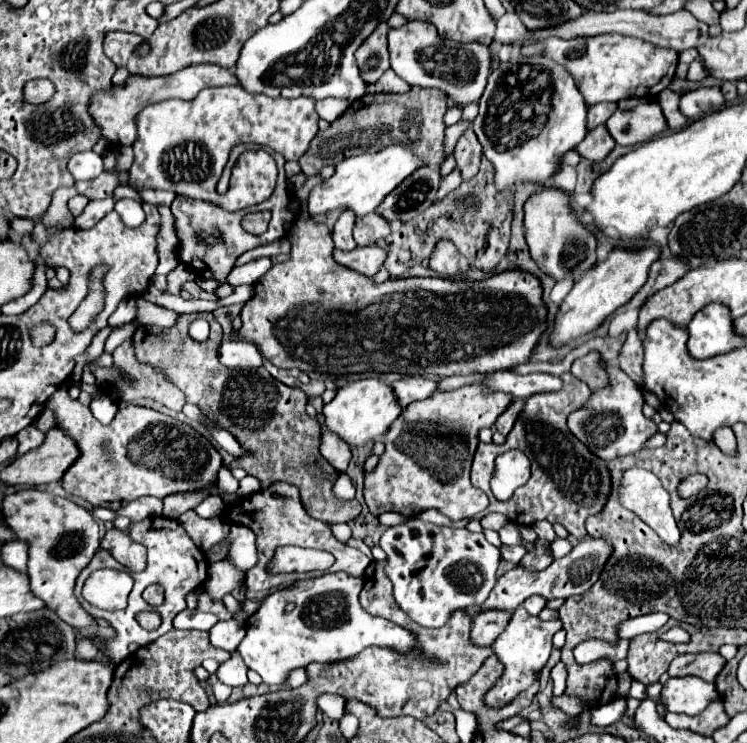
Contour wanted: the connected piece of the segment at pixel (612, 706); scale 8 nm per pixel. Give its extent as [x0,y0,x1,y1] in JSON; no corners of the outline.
[591,698,627,727]

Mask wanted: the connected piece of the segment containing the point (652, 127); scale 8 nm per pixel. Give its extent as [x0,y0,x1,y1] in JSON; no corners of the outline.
[605,102,667,146]

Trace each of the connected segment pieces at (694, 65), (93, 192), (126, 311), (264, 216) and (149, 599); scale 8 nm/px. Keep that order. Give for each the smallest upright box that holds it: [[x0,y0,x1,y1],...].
[[687,60,707,82],[77,172,119,200],[109,298,137,326],[243,212,271,234],[143,586,164,606]]

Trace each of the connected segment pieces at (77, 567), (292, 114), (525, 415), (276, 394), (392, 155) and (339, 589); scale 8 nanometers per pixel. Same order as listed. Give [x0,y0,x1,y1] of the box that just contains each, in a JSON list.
[[3,490,99,628],[129,86,317,204],[471,372,611,540],[133,312,361,524],[308,144,425,216],[237,572,415,686]]

